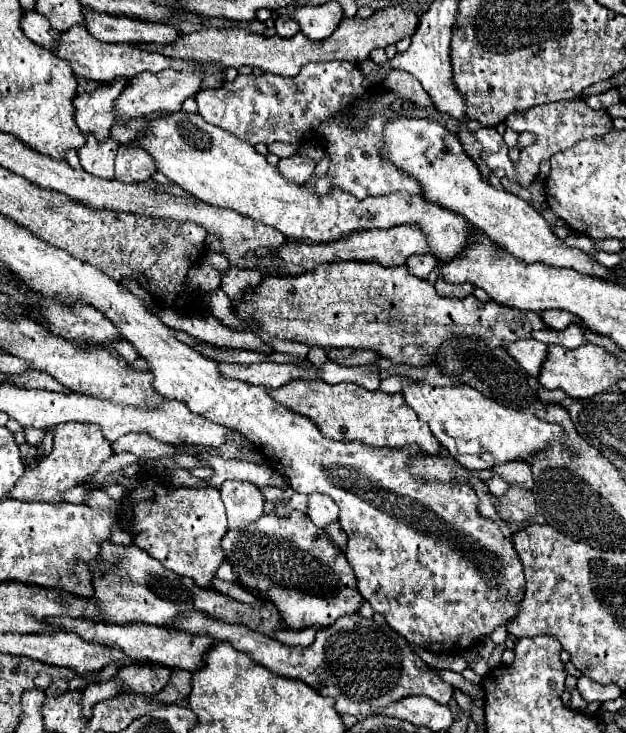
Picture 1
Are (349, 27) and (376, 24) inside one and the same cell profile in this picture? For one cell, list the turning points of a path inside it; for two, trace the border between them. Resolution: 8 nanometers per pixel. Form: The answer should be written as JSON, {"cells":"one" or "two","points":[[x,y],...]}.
{"cells":"one","points":[[362,23]]}

